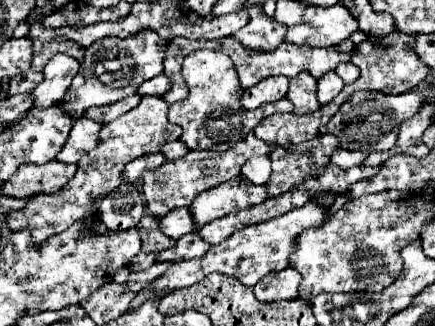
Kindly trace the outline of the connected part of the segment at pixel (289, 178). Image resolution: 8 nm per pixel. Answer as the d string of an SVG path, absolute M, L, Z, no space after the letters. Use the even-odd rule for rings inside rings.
M318 134L316 138L294 148L276 148L270 154L270 180L264 184L268 196L280 196L282 192L288 192L304 184L306 176L330 164L330 156L336 148L338 138L334 134Z

